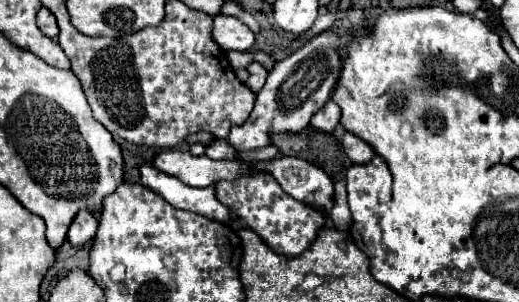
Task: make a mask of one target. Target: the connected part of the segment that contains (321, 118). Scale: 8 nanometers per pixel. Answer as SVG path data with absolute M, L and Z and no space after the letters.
M328 100L322 110L318 110L314 114L314 118L310 120L310 124L322 132L332 132L336 128L336 124L340 122L340 108L336 106L336 102Z

